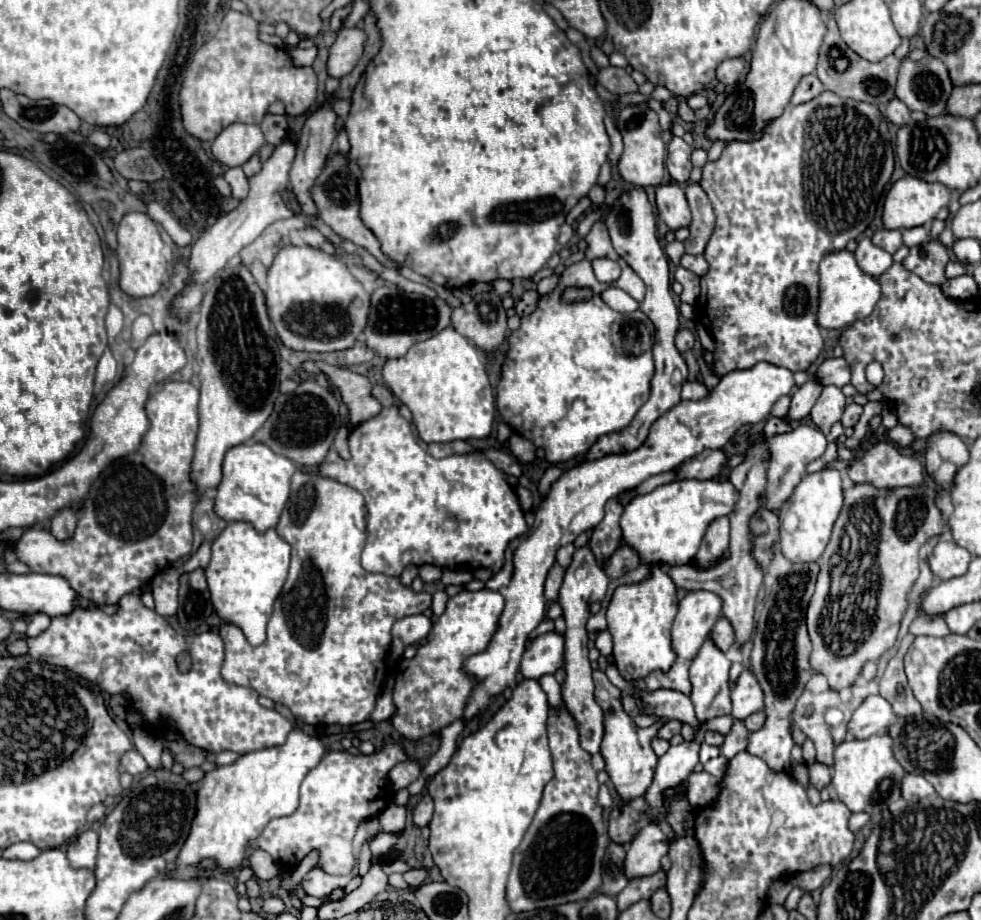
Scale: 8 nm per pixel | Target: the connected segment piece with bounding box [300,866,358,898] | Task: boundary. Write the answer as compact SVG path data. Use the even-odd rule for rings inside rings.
M354 866L354 870L346 876L334 876L334 874L326 874L322 868L312 868L304 878L302 878L302 888L306 894L310 896L326 896L330 894L336 886L346 886L354 876L358 874L358 866Z

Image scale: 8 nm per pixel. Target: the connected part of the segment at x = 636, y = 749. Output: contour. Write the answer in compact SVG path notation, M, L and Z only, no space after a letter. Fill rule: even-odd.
M600 670L594 672L594 686L596 686L594 698L596 698L596 702L602 706L602 710L606 714L606 734L604 734L604 742L602 742L602 756L606 760L606 772L608 772L610 782L614 784L618 796L624 802L630 802L630 800L634 800L638 796L644 796L648 786L652 784L658 756L650 748L650 740L658 734L658 730L662 728L662 724L666 720L660 718L648 728L638 728L632 722L632 718L628 714L624 714L622 702L620 702L620 698L622 698L620 690L606 678L604 672L600 672Z

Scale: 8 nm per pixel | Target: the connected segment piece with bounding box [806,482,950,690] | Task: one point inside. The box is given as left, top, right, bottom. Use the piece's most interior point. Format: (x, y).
(884, 528)

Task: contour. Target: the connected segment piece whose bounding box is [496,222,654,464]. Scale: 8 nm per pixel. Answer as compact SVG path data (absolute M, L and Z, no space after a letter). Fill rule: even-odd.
M596 222L586 236L588 250L586 258L582 262L574 262L568 266L562 276L560 284L556 290L550 294L542 296L536 310L528 316L522 318L520 330L512 332L508 338L510 350L502 368L502 380L496 390L496 406L504 422L516 430L520 436L528 438L534 442L538 448L544 448L546 460L556 464L556 462L568 462L578 456L584 456L584 452L596 442L596 438L608 434L608 432L620 432L624 430L640 406L648 400L650 396L650 380L654 374L654 360L652 360L652 344L654 344L654 324L650 318L642 312L636 310L632 314L622 314L612 310L606 302L602 302L600 294L608 286L616 286L626 290L636 302L644 300L646 286L642 284L640 278L634 278L634 270L616 254L612 248L608 228L602 222ZM594 258L610 258L616 260L622 268L622 274L616 282L602 286L594 278L592 272L592 260ZM564 288L592 288L594 298L586 302L562 302L562 292Z

